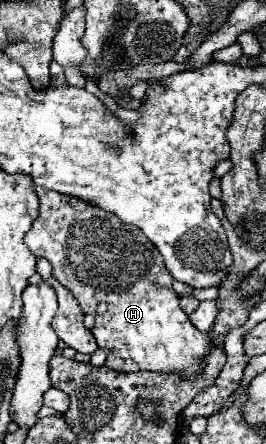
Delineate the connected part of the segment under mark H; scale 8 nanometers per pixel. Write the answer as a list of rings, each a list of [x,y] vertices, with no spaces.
[[[36,187],[34,191],[40,199],[40,215],[28,231],[24,243],[36,257],[44,257],[54,265],[56,279],[78,299],[84,313],[96,313],[98,303],[108,305],[108,311],[96,317],[96,325],[92,329],[98,347],[110,351],[106,367],[122,372],[147,370],[180,373],[182,377],[198,375],[202,371],[202,357],[208,355],[212,345],[208,335],[198,331],[182,311],[178,303],[180,299],[172,289],[174,279],[168,273],[162,255],[146,239],[146,235],[138,227],[122,223],[116,215],[76,197],[48,191],[46,187]]]

